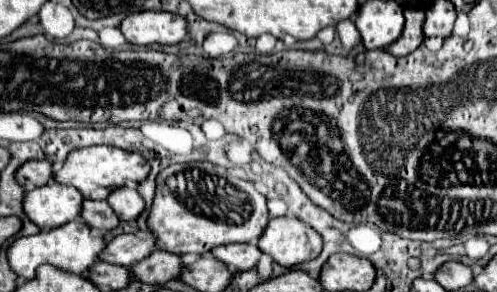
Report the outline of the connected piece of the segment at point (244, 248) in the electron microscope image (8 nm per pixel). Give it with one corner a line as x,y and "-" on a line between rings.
223,244
215,246
211,254
223,264
227,264
231,270
243,272
257,266
261,250
255,244

